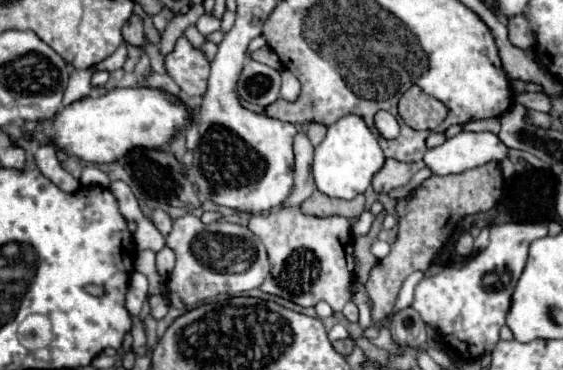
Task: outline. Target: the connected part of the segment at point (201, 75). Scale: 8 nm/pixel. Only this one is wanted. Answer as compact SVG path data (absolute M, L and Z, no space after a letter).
M181 36L175 44L175 50L165 56L165 70L177 82L185 98L203 98L207 90L211 62L205 52L191 46L191 42Z

